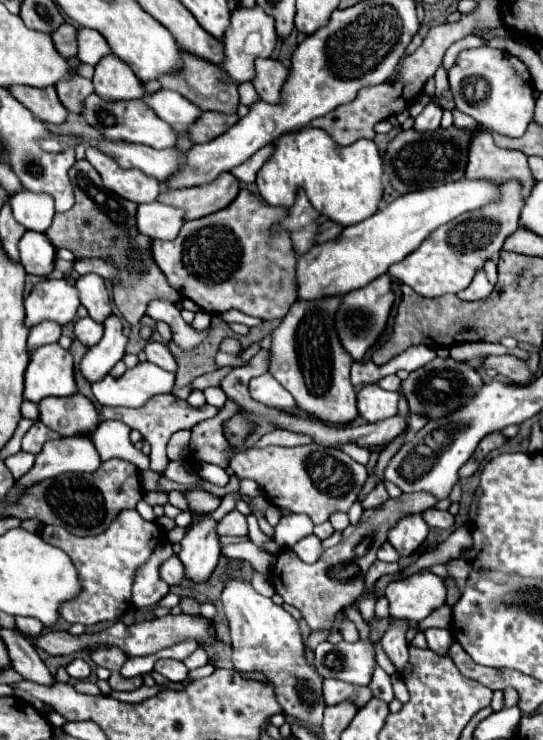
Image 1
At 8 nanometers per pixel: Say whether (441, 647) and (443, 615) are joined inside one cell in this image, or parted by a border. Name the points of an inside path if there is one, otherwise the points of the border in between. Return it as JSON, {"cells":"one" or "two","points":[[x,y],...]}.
{"cells":"two","points":[[424,632],[426,631],[426,629],[432,629],[432,627],[437,627],[437,629],[449,629]]}

